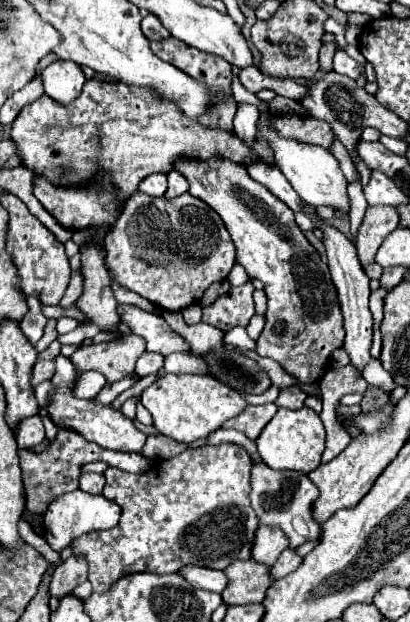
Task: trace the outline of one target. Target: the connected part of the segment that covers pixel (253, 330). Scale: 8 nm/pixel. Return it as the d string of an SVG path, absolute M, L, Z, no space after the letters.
M255 314L255 316L251 318L249 326L247 326L249 336L251 336L253 340L257 340L259 334L261 334L261 330L263 330L263 326L265 326L265 316L263 316L263 314Z

